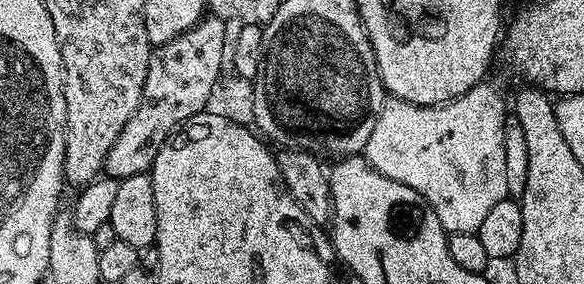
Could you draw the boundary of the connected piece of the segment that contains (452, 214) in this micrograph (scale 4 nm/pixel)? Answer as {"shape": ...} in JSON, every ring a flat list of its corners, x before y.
{"shape":[[489,83,471,87,453,101,442,105,416,105,396,99,386,100,375,119,375,128,363,154,371,168,411,187,439,215,446,234,476,233,479,223,491,212,495,203,510,196,507,187,507,155,505,154,505,123,507,101,500,97]]}

